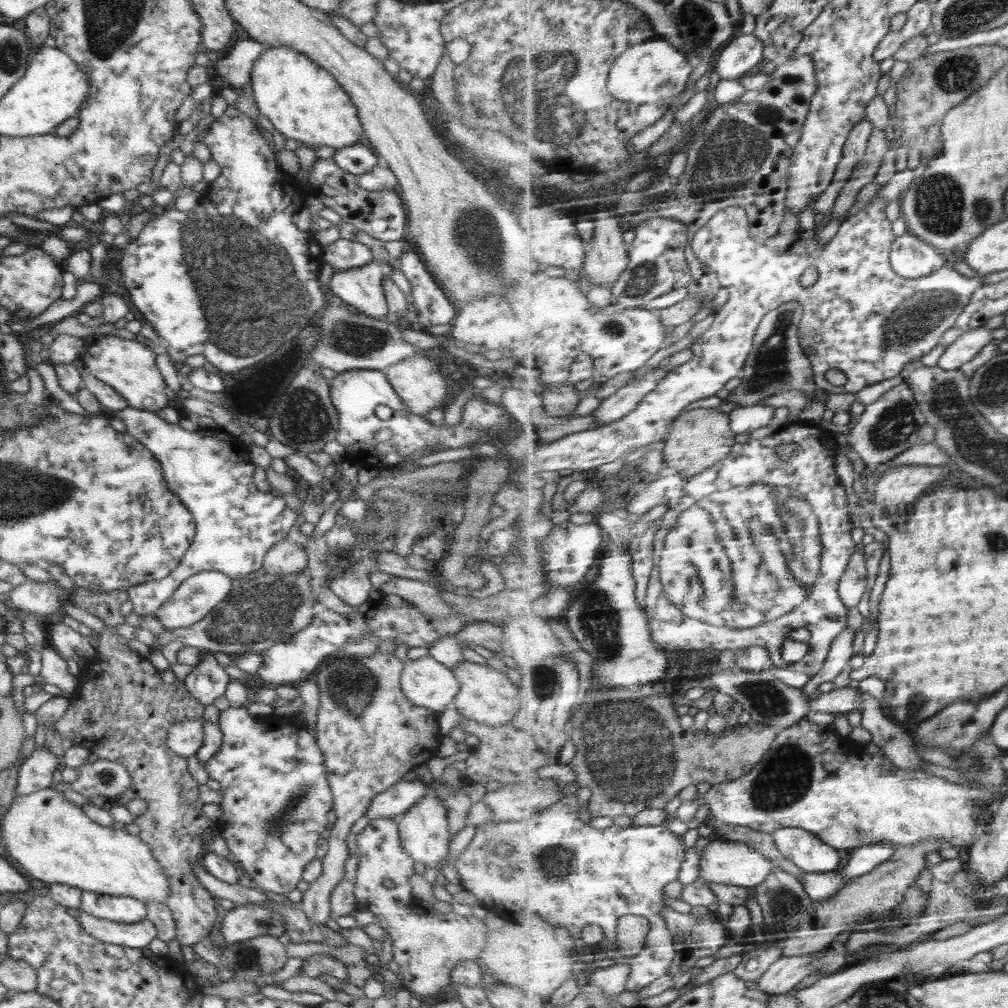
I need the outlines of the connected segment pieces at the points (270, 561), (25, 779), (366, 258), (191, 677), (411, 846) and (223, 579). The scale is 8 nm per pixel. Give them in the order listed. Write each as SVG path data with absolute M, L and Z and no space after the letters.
M280 540L268 549L263 560L263 568L268 574L284 576L307 570L308 554L301 545Z
M45 744L33 751L19 766L15 797L50 787L53 782L52 774L60 762L62 757L50 752Z
M339 238L335 242L328 243L327 245L324 245L322 247L324 262L332 265L336 271L358 268L374 260L370 248L358 241Z
M202 650L201 655L200 663L186 676L184 686L200 704L208 705L213 704L216 698L225 693L226 687L232 680L222 664L218 663L210 653Z
M432 783L424 784L427 786L426 796L411 806L404 814L397 814L393 819L398 825L401 845L412 857L412 860L422 862L425 866L434 866L449 854L448 845L451 841L451 832L446 816L447 808L435 793Z
M202 571L189 576L172 593L172 596L157 610L153 617L157 618L167 629L186 628L196 624L202 617L210 614L233 589L232 579L221 572Z

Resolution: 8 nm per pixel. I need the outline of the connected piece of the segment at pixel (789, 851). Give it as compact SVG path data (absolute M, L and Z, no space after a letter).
M788 827L773 834L782 854L806 872L838 871L842 864L840 849L827 843L814 831L802 827Z

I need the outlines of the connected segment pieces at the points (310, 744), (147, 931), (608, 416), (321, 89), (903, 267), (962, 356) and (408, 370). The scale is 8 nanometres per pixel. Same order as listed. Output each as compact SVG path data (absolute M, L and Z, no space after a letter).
M232 707L224 710L219 716L219 727L223 734L223 743L219 746L218 752L214 753L205 761L204 768L207 770L210 779L220 783L220 790L223 797L221 802L222 822L225 822L226 829L222 828L220 834L226 841L230 853L225 857L232 863L236 869L242 869L244 874L248 874L248 878L252 881L254 889L265 891L265 893L272 892L279 895L288 895L296 886L303 880L302 874L305 866L316 856L316 844L322 836L322 832L328 828L328 811L333 808L333 794L331 793L329 782L326 778L326 769L324 766L324 757L313 731L300 730L288 724L262 724L261 720L257 720L250 715L244 707Z
M77 910L78 914L74 917L78 924L82 925L85 932L88 932L92 938L106 942L106 944L116 944L119 946L126 946L129 948L145 948L157 938L157 930L154 924L149 919L142 919L141 922L133 924L125 924L113 922L106 919L98 919L82 910Z
M658 368L649 372L646 376L641 376L628 386L604 400L602 404L593 412L594 417L600 421L600 427L614 425L622 421L628 414L634 413L638 406L650 393L659 388L660 381L672 372L669 368Z
M266 47L258 56L251 70L251 84L256 106L274 128L286 139L292 138L298 143L312 148L333 146L340 149L344 146L358 144L365 132L357 115L357 108L352 104L346 91L334 80L334 77L306 55L285 47Z
M914 233L899 236L893 246L894 270L906 278L930 276L946 266L944 254L937 246L926 242Z
M985 326L966 331L957 341L954 341L939 359L938 365L945 369L960 369L964 364L972 362L976 356L994 342L994 332Z
M419 351L417 354L412 356L412 359L408 358L406 361L397 362L381 372L392 384L392 389L402 399L402 403L406 405L408 413L425 417L430 410L445 405L448 386L446 386L446 379L440 363L428 355L426 351Z

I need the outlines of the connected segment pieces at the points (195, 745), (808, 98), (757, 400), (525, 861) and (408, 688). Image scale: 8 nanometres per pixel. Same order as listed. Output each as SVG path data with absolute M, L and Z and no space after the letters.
M183 720L173 723L168 729L167 745L181 757L191 757L203 743L202 720Z
M812 55L787 58L778 63L776 71L773 73L772 80L768 82L766 86L763 86L758 90L747 91L745 96L736 102L719 105L716 110L708 114L705 128L696 132L698 139L690 146L689 151L687 152L688 164L682 178L674 185L674 191L658 196L658 202L654 205L654 207L634 213L634 218L627 228L637 229L642 223L652 220L653 218L671 218L672 220L685 222L689 226L689 235L693 241L695 236L711 221L712 215L718 214L722 210L736 207L747 211L749 222L751 224L751 234L756 237L758 241L767 241L771 236L778 234L778 232L780 232L780 226L782 226L782 222L784 222L784 216L786 216L786 203L788 203L790 188L789 180L791 177L791 168L795 153L795 147L790 147L786 143L786 136L788 136L788 134L792 134L792 132L798 132L805 128L805 124L809 119L813 106L813 98L817 96L817 90L820 89L820 86L820 77L816 73L816 62L814 61L814 57L812 57Z
M794 300L781 306L780 309L769 312L761 322L754 338L753 350L749 361L746 363L742 382L730 394L728 401L738 403L737 408L754 407L762 405L766 399L780 392L802 390L810 392L814 398L820 390L815 381L813 362L806 354L801 343L799 328L805 315L805 306L800 301Z
M572 796L572 798L566 798L566 802L558 801L556 805L546 809L545 812L542 812L542 814L538 815L536 818L528 817L521 821L488 822L485 825L482 824L476 826L475 835L472 841L461 855L457 857L453 865L456 867L456 870L460 875L460 882L463 889L474 894L476 899L478 899L478 903L482 905L484 909L487 909L496 920L505 917L517 918L525 921L535 921L545 926L555 928L563 934L567 940L570 938L568 941L575 946L577 953L582 952L582 954L584 954L586 952L598 952L598 946L596 946L596 950L590 950L590 948L586 946L586 942L584 942L584 930L586 930L586 926L600 925L604 928L604 933L606 933L606 937L608 937L608 940L604 942L604 948L606 948L606 950L603 951L603 954L612 955L618 961L623 961L621 957L616 955L616 950L613 950L612 948L613 946L614 948L619 948L619 946L616 945L619 936L620 920L624 916L629 915L644 916L644 918L648 918L650 924L652 924L649 940L644 952L638 954L636 959L631 961L633 971L629 980L629 987L627 988L627 990L638 992L639 990L642 990L642 988L653 985L659 978L669 974L670 970L673 968L674 958L678 955L678 952L676 952L676 942L674 942L674 934L668 929L666 920L663 917L663 912L670 908L668 907L668 904L666 904L666 886L679 880L682 873L682 866L684 866L685 860L687 859L688 849L686 848L686 840L684 840L684 835L681 836L680 834L676 834L676 832L672 832L672 830L668 828L668 822L663 822L660 825L655 826L634 826L632 824L628 828L622 828L622 826L614 824L603 830L600 827L599 829L596 829L589 826L587 822L580 819L578 812L578 797L574 798L574 796Z
M430 655L405 662L400 685L410 702L437 713L454 702L459 691L452 669Z

